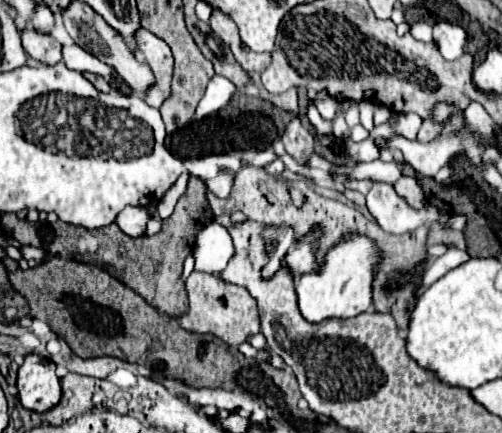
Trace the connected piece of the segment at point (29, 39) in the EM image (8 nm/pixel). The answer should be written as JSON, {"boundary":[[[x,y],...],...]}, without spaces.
{"boundary":[[[32,28],[24,30],[20,36],[22,36],[24,50],[36,62],[46,64],[46,66],[54,66],[62,60],[62,46],[52,36],[42,36],[42,34],[34,32]]]}

